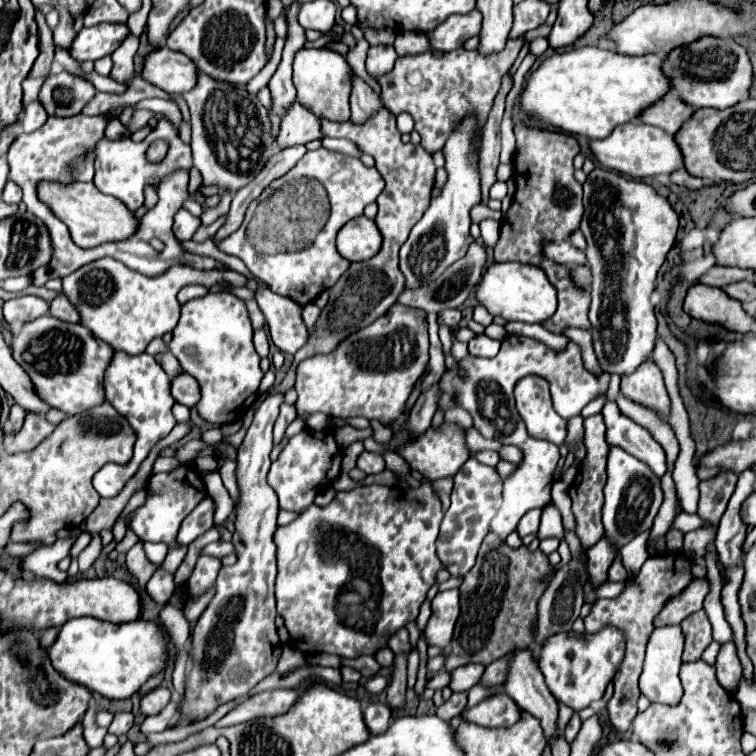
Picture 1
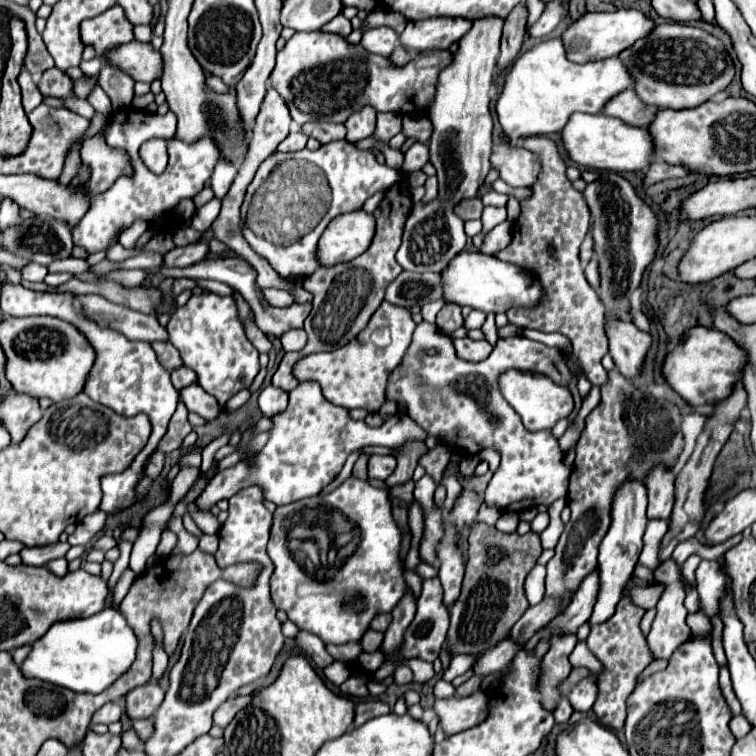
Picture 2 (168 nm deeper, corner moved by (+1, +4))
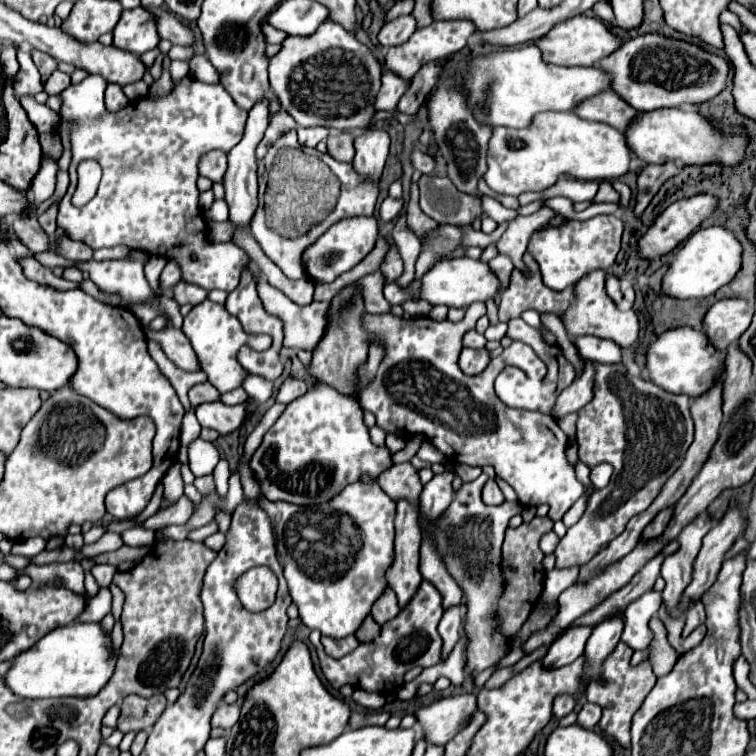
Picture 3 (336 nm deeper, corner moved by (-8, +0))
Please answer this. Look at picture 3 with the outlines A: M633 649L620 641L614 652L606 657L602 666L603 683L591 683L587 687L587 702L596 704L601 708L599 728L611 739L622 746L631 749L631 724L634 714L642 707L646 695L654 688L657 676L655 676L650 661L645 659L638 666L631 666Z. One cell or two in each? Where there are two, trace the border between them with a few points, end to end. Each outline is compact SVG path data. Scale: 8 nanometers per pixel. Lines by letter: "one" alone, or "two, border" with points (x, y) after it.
A: one

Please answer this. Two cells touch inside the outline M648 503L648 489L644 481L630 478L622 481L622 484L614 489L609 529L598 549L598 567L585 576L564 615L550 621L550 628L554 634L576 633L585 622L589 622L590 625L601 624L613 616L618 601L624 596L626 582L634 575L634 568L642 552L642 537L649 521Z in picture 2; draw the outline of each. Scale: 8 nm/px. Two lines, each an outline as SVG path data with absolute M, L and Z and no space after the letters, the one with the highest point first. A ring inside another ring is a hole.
M630 478L622 481L614 489L614 496L610 505L610 525L598 549L598 567L601 580L599 597L593 608L589 624L601 624L613 616L618 601L624 596L626 582L634 575L634 568L638 564L642 552L642 537L647 528L648 518L648 489L644 481Z
M596 567L585 576L583 583L577 589L577 593L574 594L572 603L569 603L564 615L550 621L551 631L556 635L576 633L580 626L588 622L589 617L592 616L593 608L599 597L600 587L599 567Z

